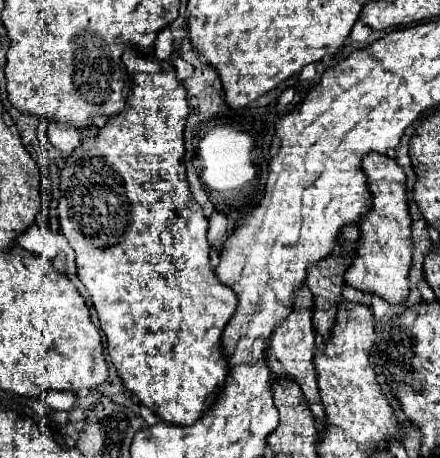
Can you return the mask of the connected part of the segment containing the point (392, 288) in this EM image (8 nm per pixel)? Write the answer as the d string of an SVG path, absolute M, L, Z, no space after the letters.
M368 153L362 165L368 175L368 187L374 197L372 211L360 221L360 245L356 261L346 271L346 283L358 291L382 297L390 305L402 305L410 293L408 273L412 265L412 217L406 203L406 173L402 167L380 153Z

